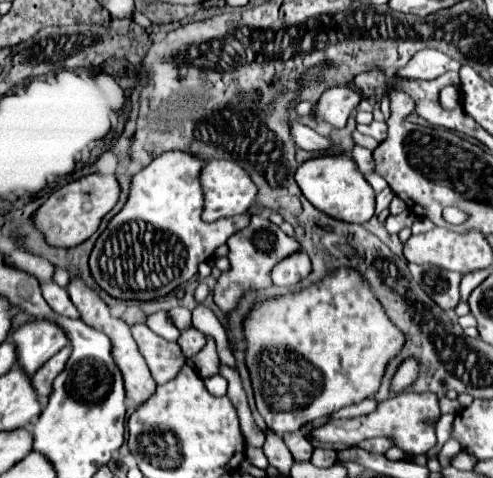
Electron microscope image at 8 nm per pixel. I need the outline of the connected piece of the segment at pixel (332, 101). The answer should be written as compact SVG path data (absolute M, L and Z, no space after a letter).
M336 86L322 94L322 98L316 104L316 118L322 118L330 122L334 128L344 128L348 116L358 106L362 96L354 86Z

